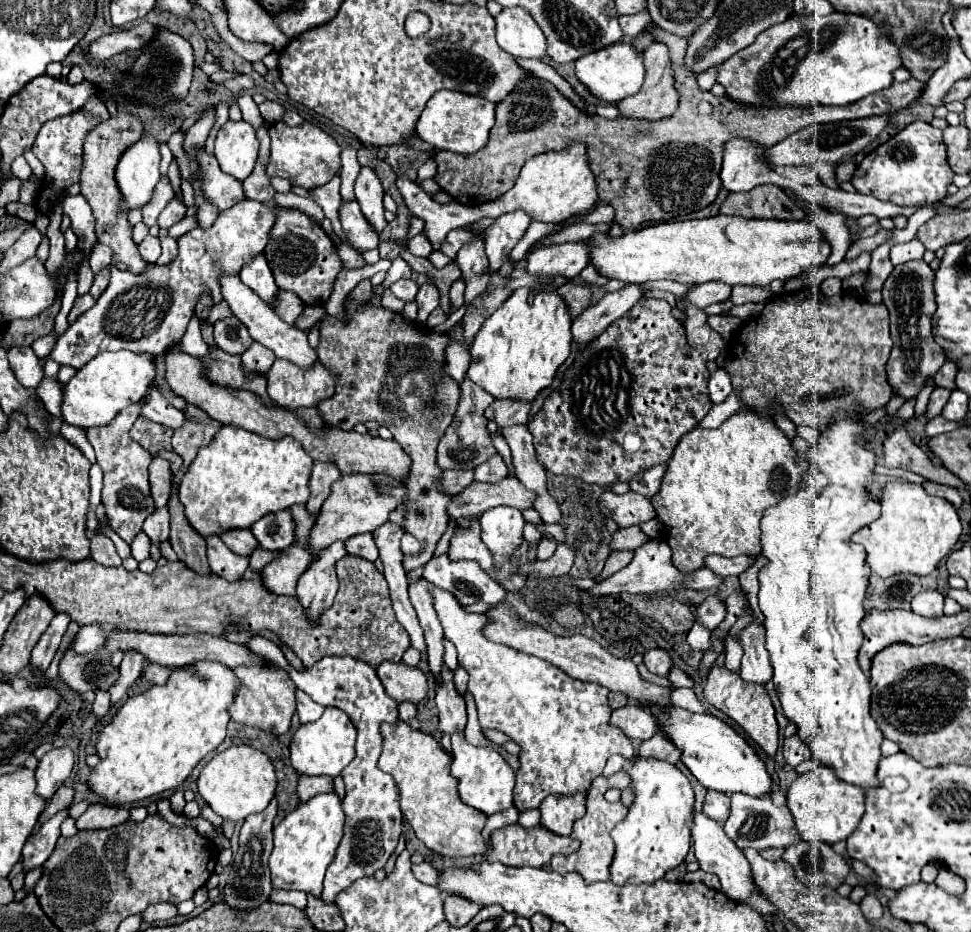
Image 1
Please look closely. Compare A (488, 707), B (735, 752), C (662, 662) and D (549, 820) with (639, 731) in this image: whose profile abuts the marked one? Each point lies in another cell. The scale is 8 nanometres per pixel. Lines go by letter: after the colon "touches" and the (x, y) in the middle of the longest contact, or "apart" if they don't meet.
A: touches (619, 729)
B: touches (653, 716)
C: apart
D: apart

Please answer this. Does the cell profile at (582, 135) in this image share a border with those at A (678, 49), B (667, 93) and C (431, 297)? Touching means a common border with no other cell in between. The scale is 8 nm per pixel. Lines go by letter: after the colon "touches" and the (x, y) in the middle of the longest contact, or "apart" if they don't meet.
A: touches (681, 66)
B: touches (664, 118)
C: apart

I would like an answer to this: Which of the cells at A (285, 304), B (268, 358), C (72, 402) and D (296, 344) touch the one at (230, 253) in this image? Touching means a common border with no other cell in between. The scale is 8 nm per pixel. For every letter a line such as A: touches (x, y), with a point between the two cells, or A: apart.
A: apart
B: apart
C: touches (116, 350)
D: touches (220, 283)

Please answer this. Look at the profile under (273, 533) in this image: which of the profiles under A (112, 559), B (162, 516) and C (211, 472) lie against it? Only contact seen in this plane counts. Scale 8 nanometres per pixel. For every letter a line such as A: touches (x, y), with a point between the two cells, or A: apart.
A: apart
B: apart
C: touches (269, 513)

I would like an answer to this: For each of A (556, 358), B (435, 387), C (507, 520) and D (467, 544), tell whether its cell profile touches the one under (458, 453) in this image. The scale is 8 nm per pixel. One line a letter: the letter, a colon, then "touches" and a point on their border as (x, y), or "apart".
A: touches (480, 387)
B: touches (455, 413)
C: apart
D: apart

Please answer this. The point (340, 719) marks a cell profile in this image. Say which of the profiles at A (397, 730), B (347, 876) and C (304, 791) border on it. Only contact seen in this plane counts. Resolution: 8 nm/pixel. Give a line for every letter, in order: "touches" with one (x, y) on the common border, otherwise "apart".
A: apart
B: touches (354, 727)
C: touches (317, 775)

